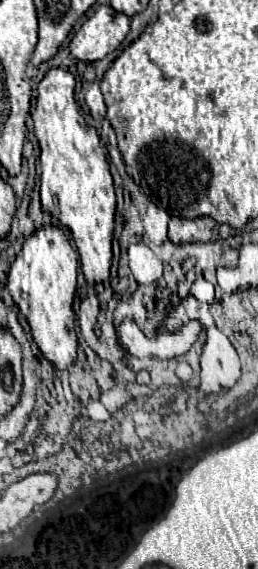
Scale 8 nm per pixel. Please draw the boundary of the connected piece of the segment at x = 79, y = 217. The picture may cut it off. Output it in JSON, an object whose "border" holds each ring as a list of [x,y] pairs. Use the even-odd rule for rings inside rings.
{"border":[[[50,68],[42,82],[38,84],[38,102],[32,112],[34,118],[34,132],[40,142],[40,196],[42,196],[42,208],[48,210],[52,216],[56,216],[70,232],[76,242],[80,264],[84,278],[88,282],[102,282],[110,274],[112,266],[112,232],[114,232],[114,210],[116,210],[116,194],[114,184],[110,176],[110,168],[106,162],[106,156],[100,148],[100,138],[96,128],[88,126],[84,116],[78,112],[78,104],[74,100],[74,88],[76,80],[68,68]]]}

